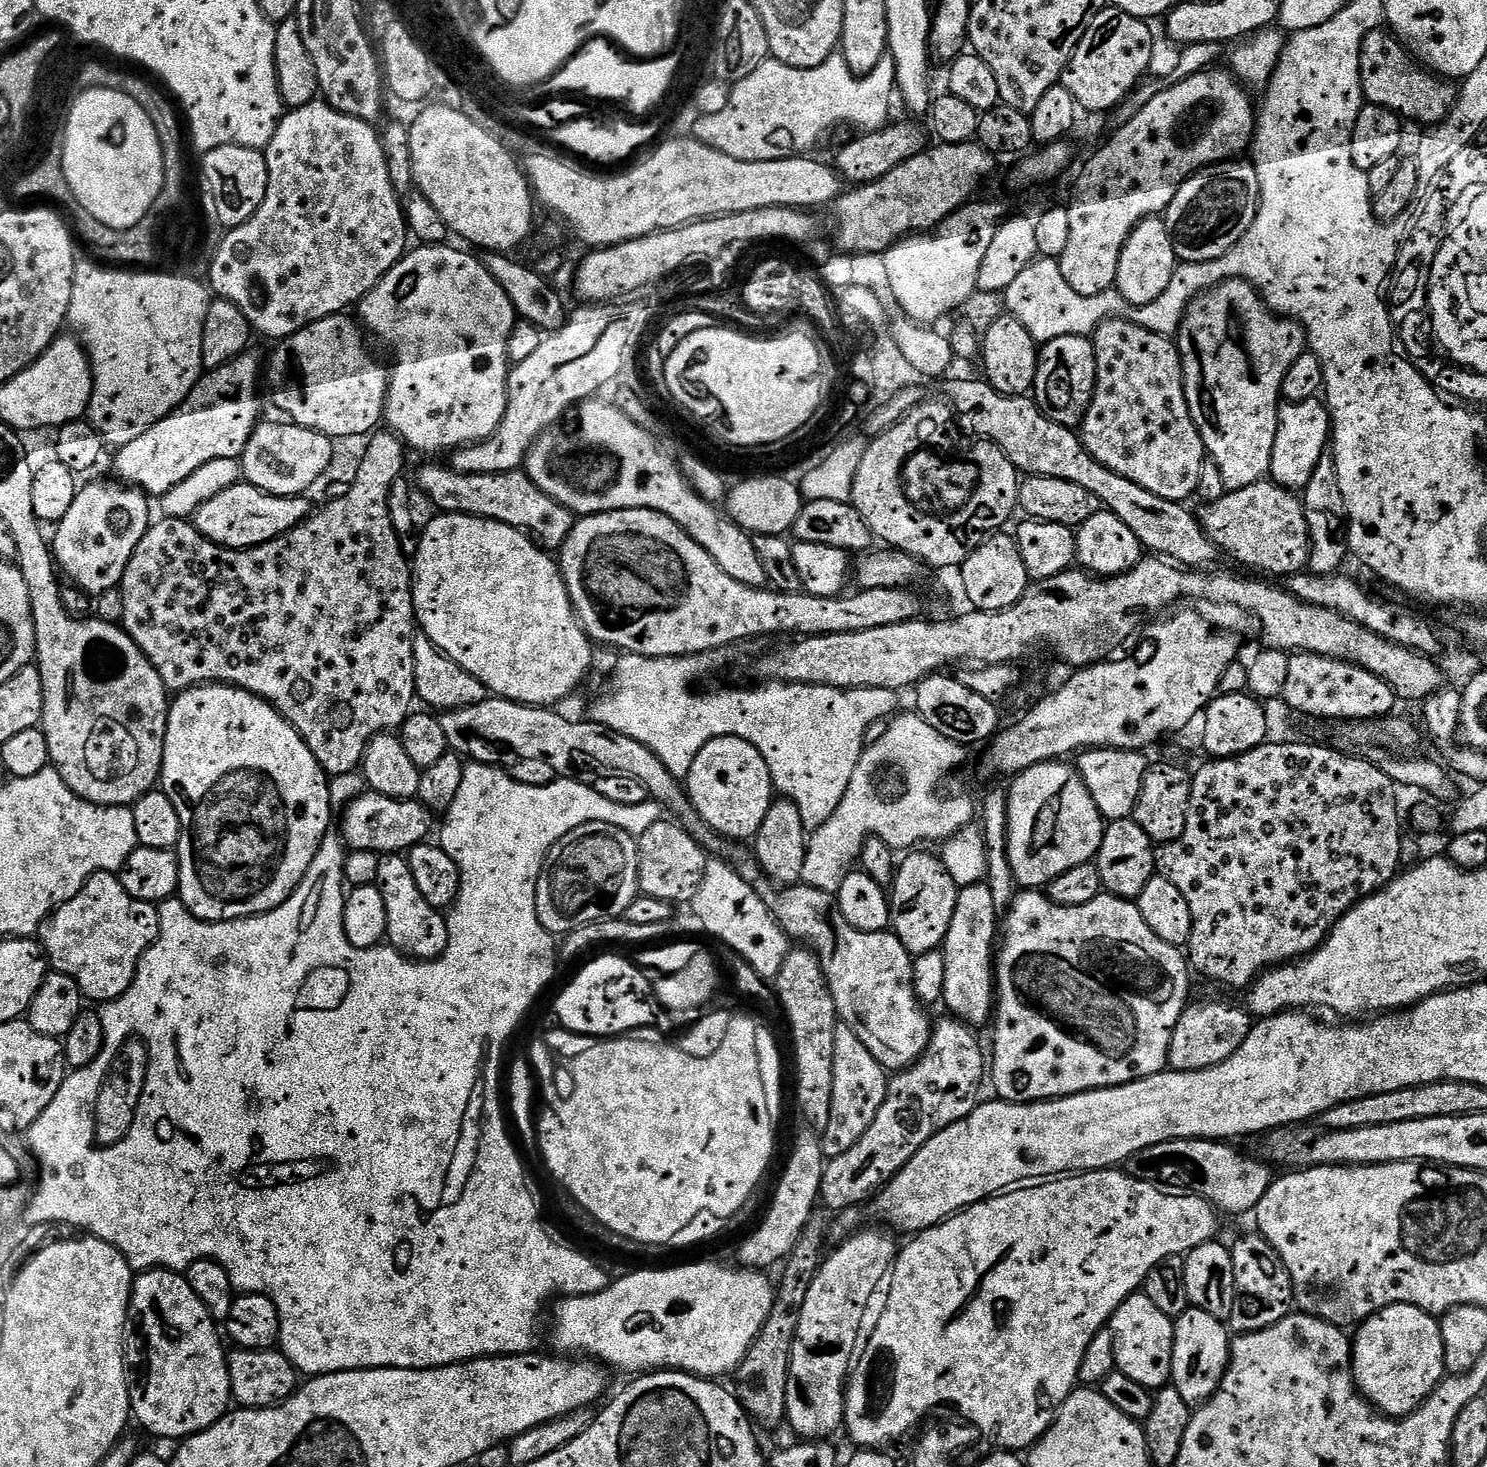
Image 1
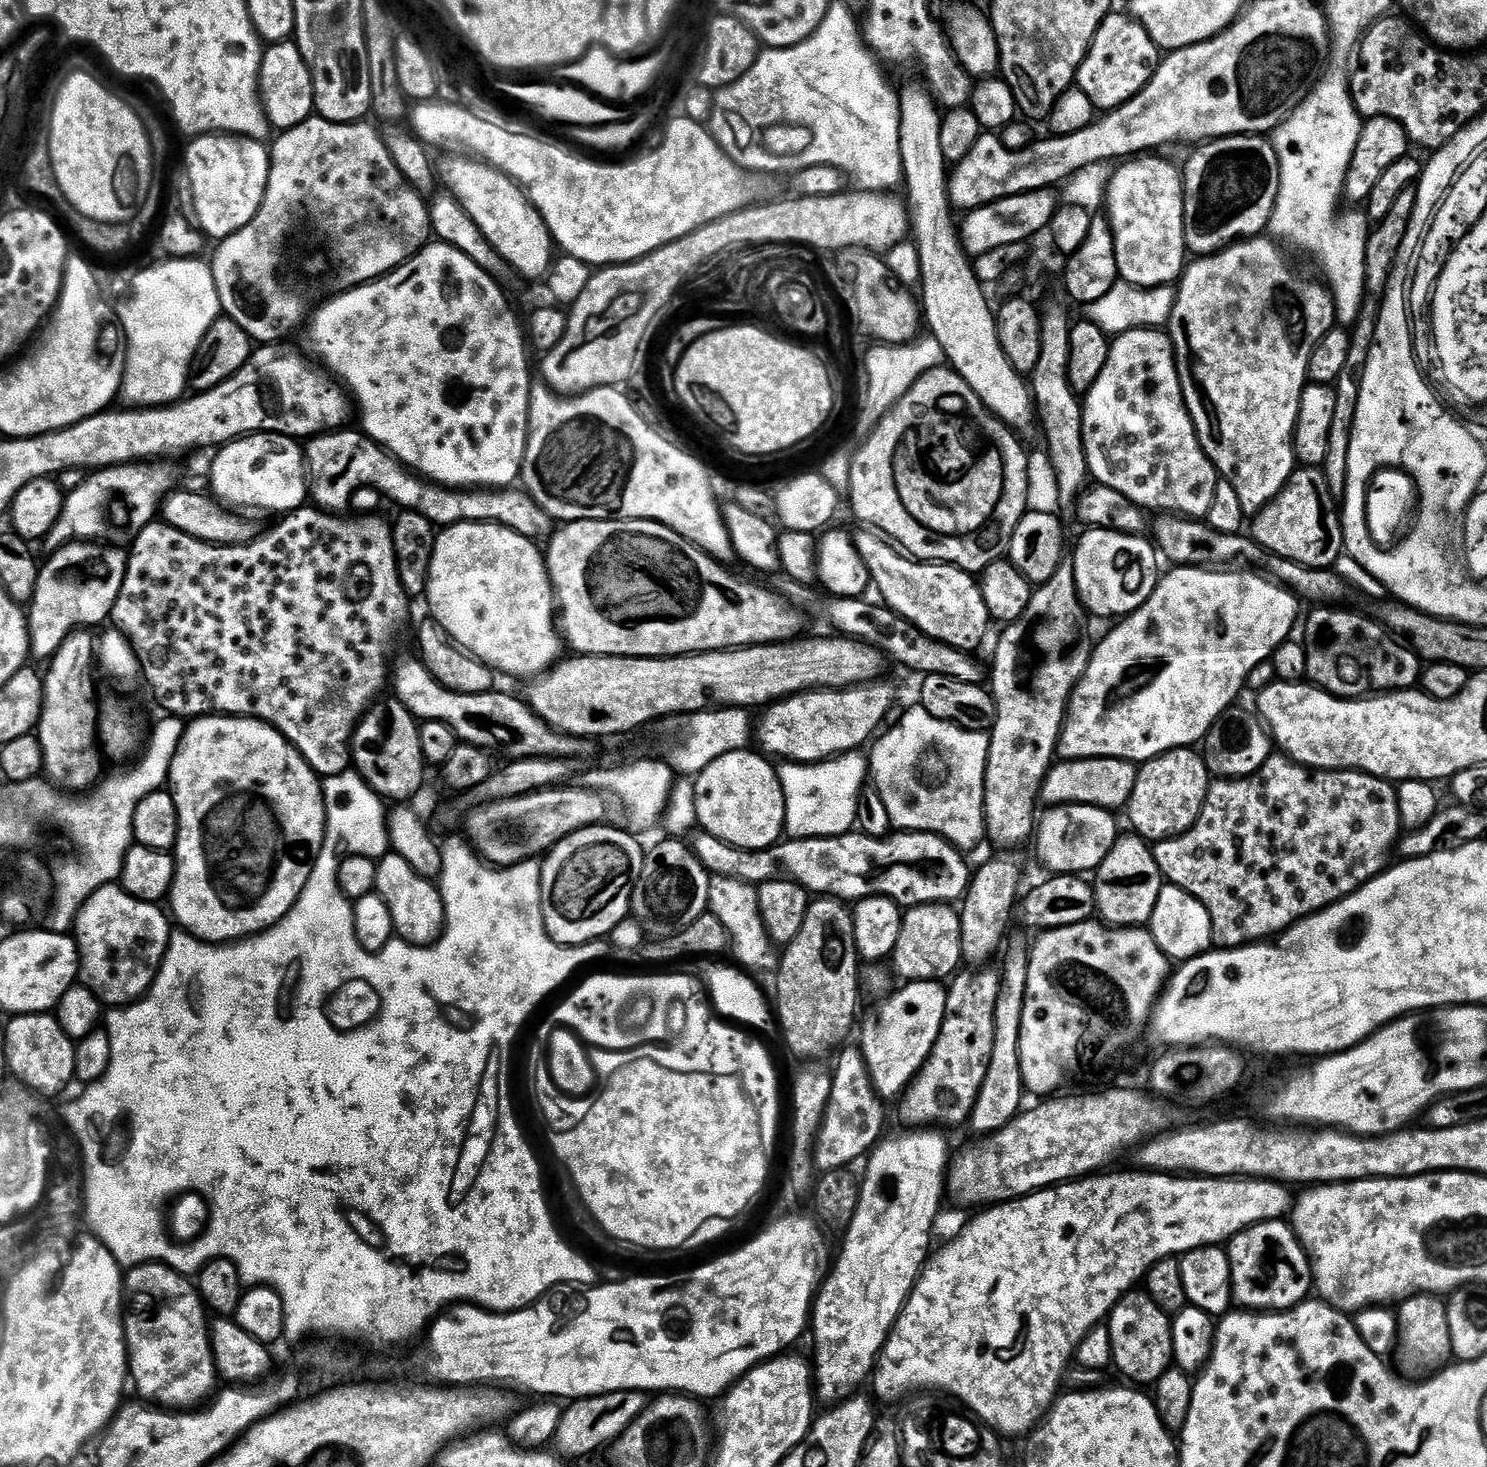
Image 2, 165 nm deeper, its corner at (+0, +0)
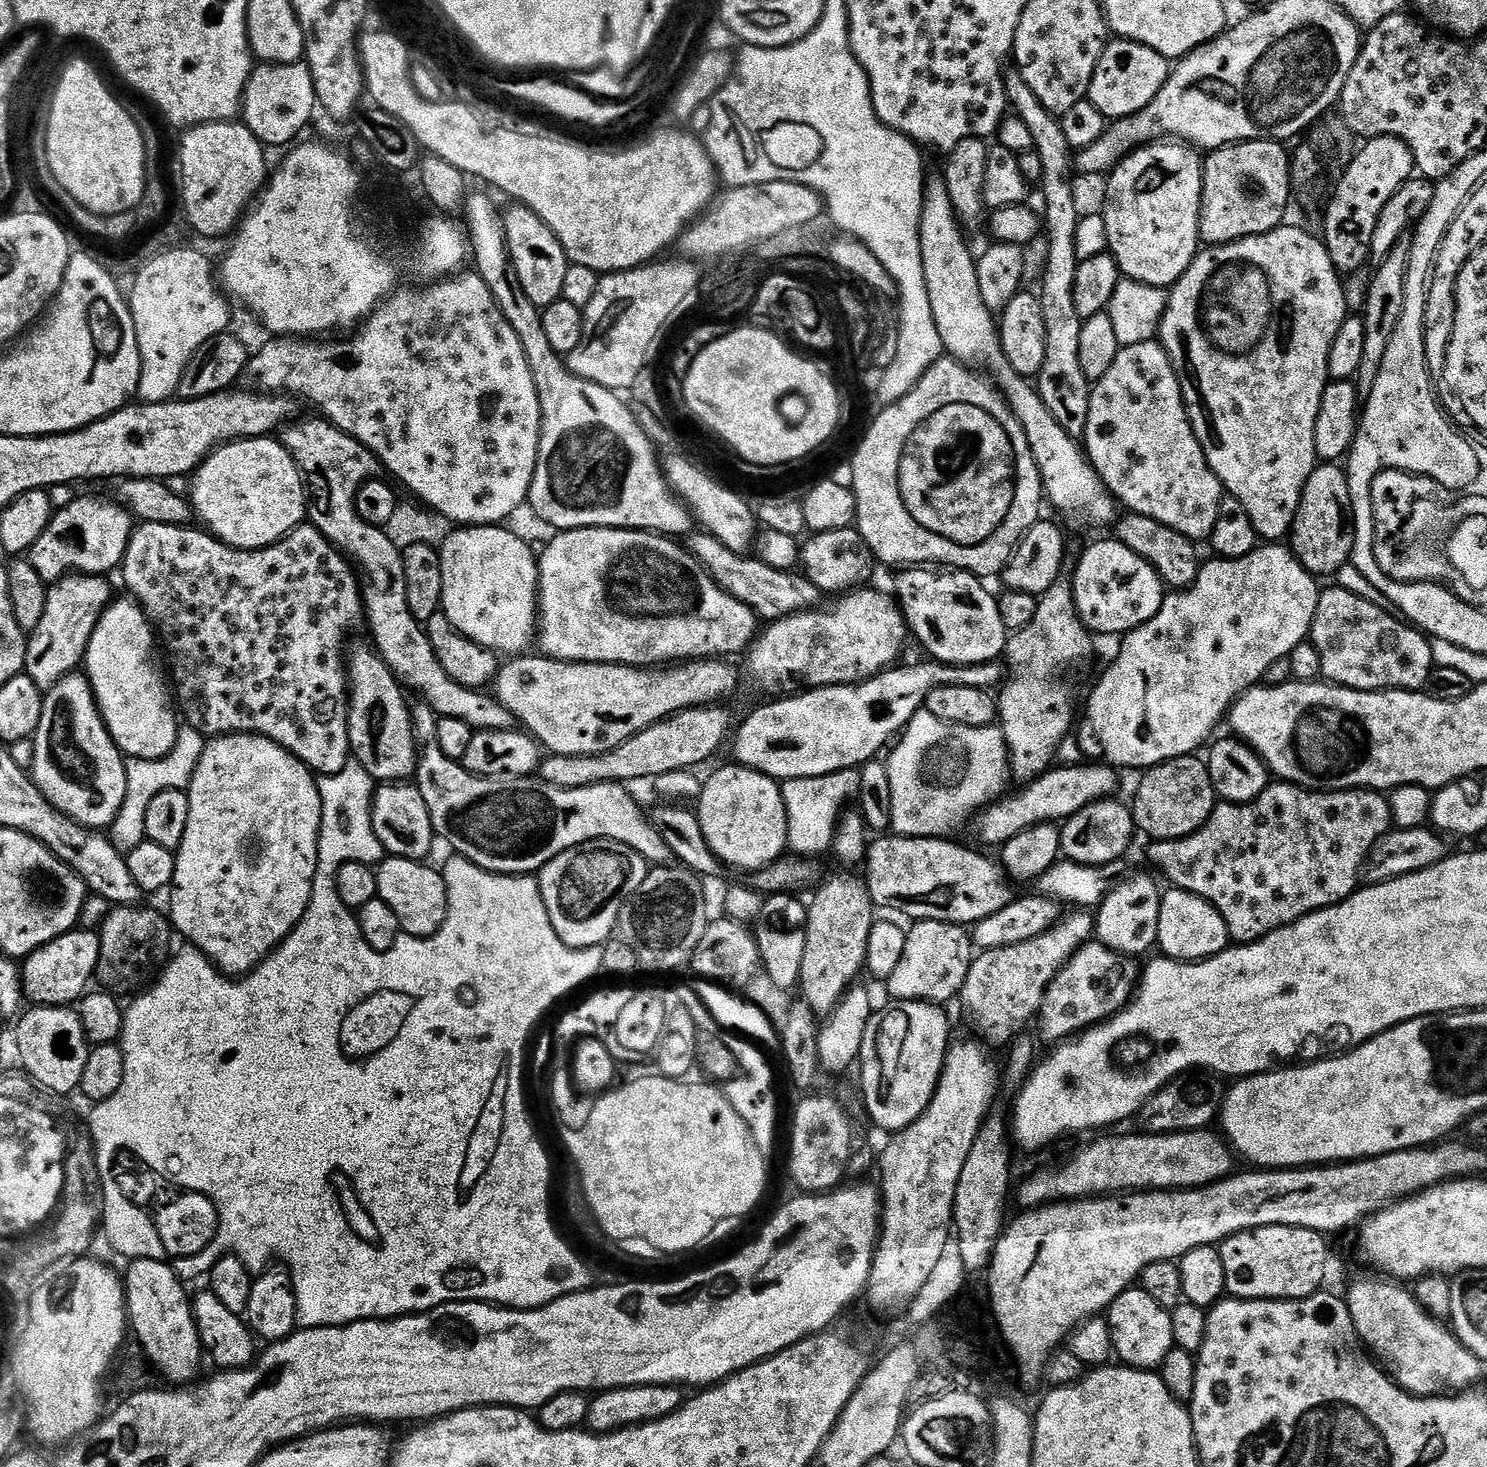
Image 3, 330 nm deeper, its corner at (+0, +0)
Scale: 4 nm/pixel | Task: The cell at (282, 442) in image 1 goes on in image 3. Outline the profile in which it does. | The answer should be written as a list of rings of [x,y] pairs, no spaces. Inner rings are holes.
[[[279,439],[233,440],[215,449],[196,469],[191,480],[190,504],[195,515],[196,512],[200,515],[199,523],[217,540],[232,548],[246,552],[252,552],[256,548],[269,548],[305,523],[306,481],[299,466],[292,461],[292,455],[284,449]]]

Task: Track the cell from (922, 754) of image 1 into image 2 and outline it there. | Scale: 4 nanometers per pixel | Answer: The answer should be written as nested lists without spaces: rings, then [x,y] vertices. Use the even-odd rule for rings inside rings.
[[[913,706],[886,732],[871,745],[870,784],[882,798],[893,829],[933,832],[961,850],[978,847],[986,836],[984,775],[989,733],[966,732],[957,724],[934,718],[919,706]]]

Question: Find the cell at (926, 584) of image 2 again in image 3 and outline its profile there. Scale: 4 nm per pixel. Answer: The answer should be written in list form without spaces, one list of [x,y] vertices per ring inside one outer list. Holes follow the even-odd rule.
[[[912,566],[901,572],[904,573],[900,576],[900,589],[894,592],[895,599],[899,603],[900,611],[904,613],[904,619],[908,622],[911,635],[915,637],[915,639],[916,636],[920,639],[921,646],[928,651],[927,655],[931,657],[931,659],[939,660],[942,664],[985,664],[991,660],[999,661],[1001,657],[1005,655],[1010,633],[1002,622],[999,599],[997,599],[995,595],[992,597],[991,594],[984,589],[985,581],[981,579],[981,577],[974,576],[970,572],[961,572],[959,570],[933,570],[928,566]]]

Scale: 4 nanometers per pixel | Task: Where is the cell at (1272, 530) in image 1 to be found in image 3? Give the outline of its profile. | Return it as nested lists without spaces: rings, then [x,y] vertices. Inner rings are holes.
[[[1336,462],[1317,463],[1302,490],[1298,514],[1292,523],[1290,547],[1293,554],[1313,576],[1332,576],[1351,561],[1354,542],[1358,538],[1356,527],[1347,471]]]

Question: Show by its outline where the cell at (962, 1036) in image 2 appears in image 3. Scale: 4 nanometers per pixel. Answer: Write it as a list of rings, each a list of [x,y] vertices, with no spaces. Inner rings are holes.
[[[1076,910],[1073,916],[1065,915],[1056,921],[1051,928],[1046,929],[1038,938],[1030,938],[1030,942],[1018,942],[1014,946],[983,949],[973,959],[964,989],[960,991],[959,999],[976,1015],[976,1020],[992,1036],[1012,1036],[1016,1032],[1016,1016],[1028,1020],[1039,1017],[1040,1008],[1044,1005],[1044,993],[1052,985],[1055,978],[1068,965],[1068,960],[1094,936],[1094,920],[1087,911]]]

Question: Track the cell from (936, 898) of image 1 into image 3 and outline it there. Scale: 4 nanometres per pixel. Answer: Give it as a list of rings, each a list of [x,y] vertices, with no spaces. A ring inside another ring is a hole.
[[[918,920],[907,929],[906,950],[902,950],[902,962],[898,962],[894,974],[886,982],[892,1000],[926,1000],[929,1004],[947,1005],[947,1000],[956,1000],[968,977],[974,959],[974,941],[967,927],[947,924],[937,920]]]

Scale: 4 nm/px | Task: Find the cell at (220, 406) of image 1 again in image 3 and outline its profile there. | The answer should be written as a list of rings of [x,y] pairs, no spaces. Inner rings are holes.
[[[81,495],[53,515],[26,558],[46,582],[62,580],[69,574],[104,576],[123,565],[133,531],[134,517],[123,504]]]

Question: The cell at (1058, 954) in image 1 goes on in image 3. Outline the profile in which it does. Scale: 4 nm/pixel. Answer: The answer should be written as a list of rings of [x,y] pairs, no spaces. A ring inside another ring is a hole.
[[[1099,942],[1081,946],[1044,993],[1044,1005],[1040,1008],[1038,1020],[1044,1023],[1045,1034],[1052,1042],[1060,1042],[1116,1015],[1134,995],[1138,984],[1136,964],[1135,959],[1122,956]]]

